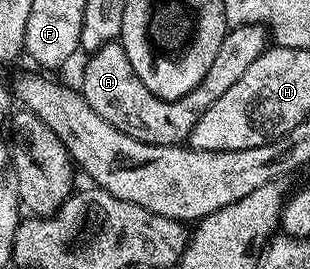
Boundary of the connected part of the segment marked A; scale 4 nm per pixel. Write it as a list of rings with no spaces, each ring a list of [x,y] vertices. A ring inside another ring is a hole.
[[[248,23],[242,27],[226,30],[223,37],[223,45],[219,45],[219,53],[215,53],[215,61],[211,61],[211,69],[207,69],[207,77],[191,93],[187,93],[178,99],[160,99],[139,81],[135,69],[131,69],[131,61],[127,61],[127,53],[121,48],[120,42],[114,41],[103,45],[98,51],[92,52],[81,71],[81,83],[79,90],[81,96],[111,125],[122,128],[127,137],[135,137],[144,143],[151,145],[181,145],[188,140],[193,126],[199,121],[199,117],[239,77],[251,66],[251,61],[265,52],[270,46],[271,35],[260,23]]]

